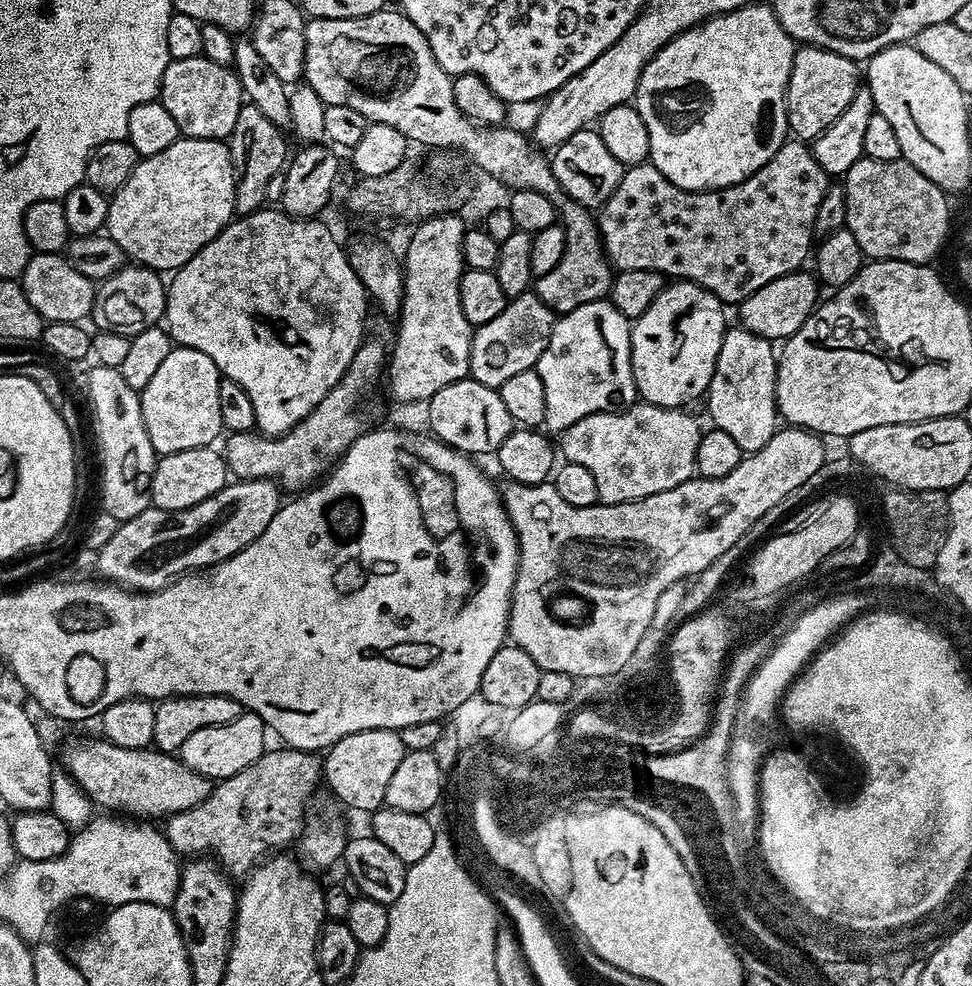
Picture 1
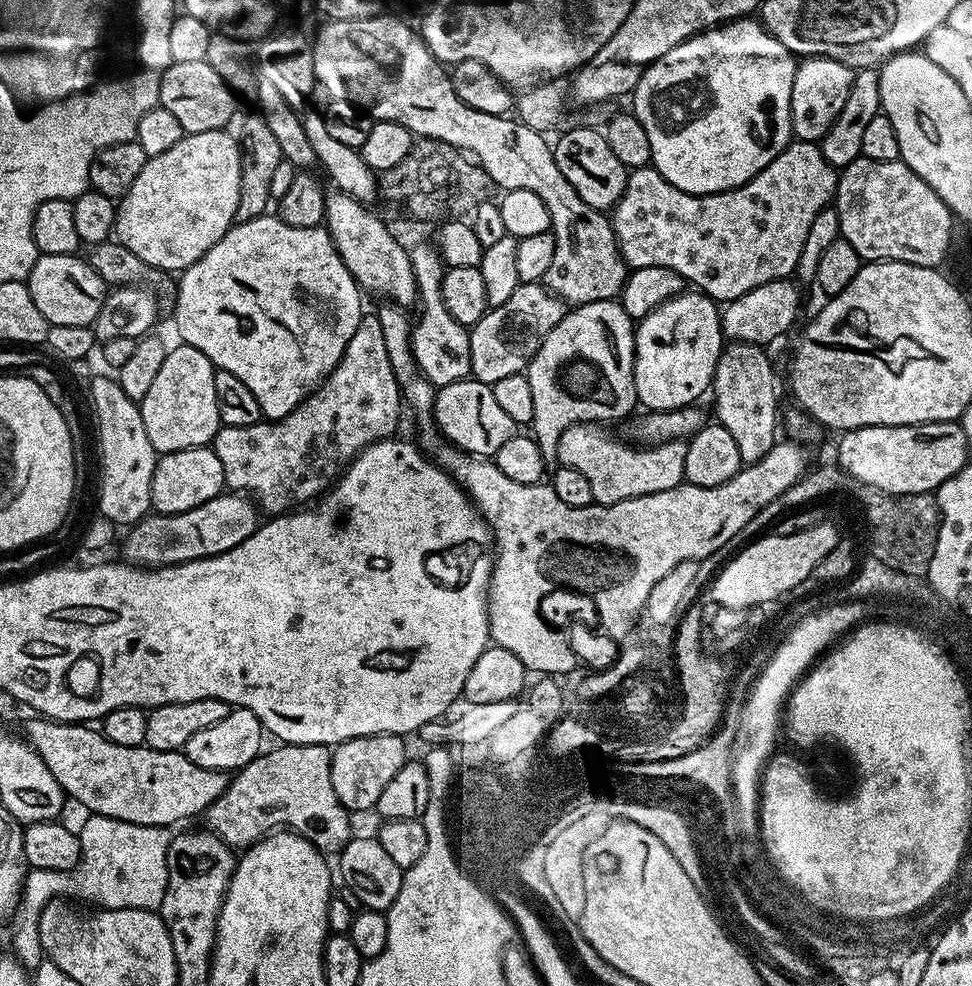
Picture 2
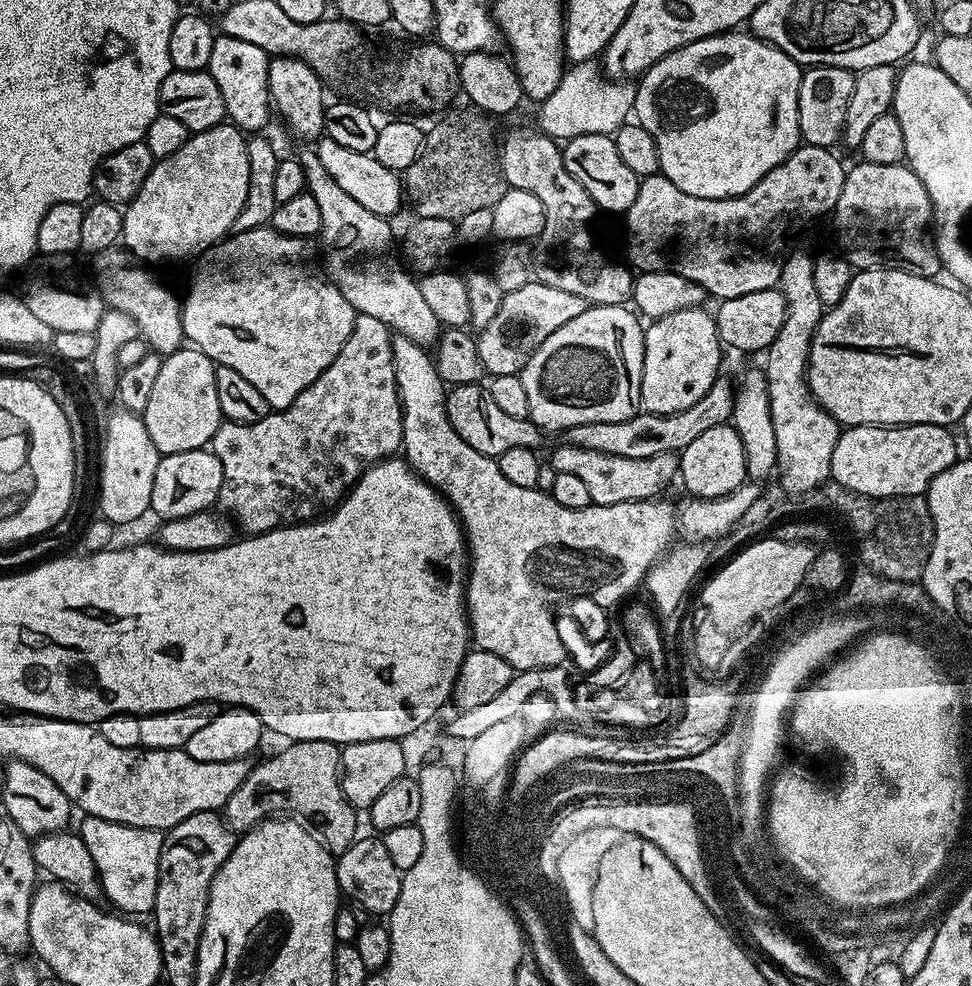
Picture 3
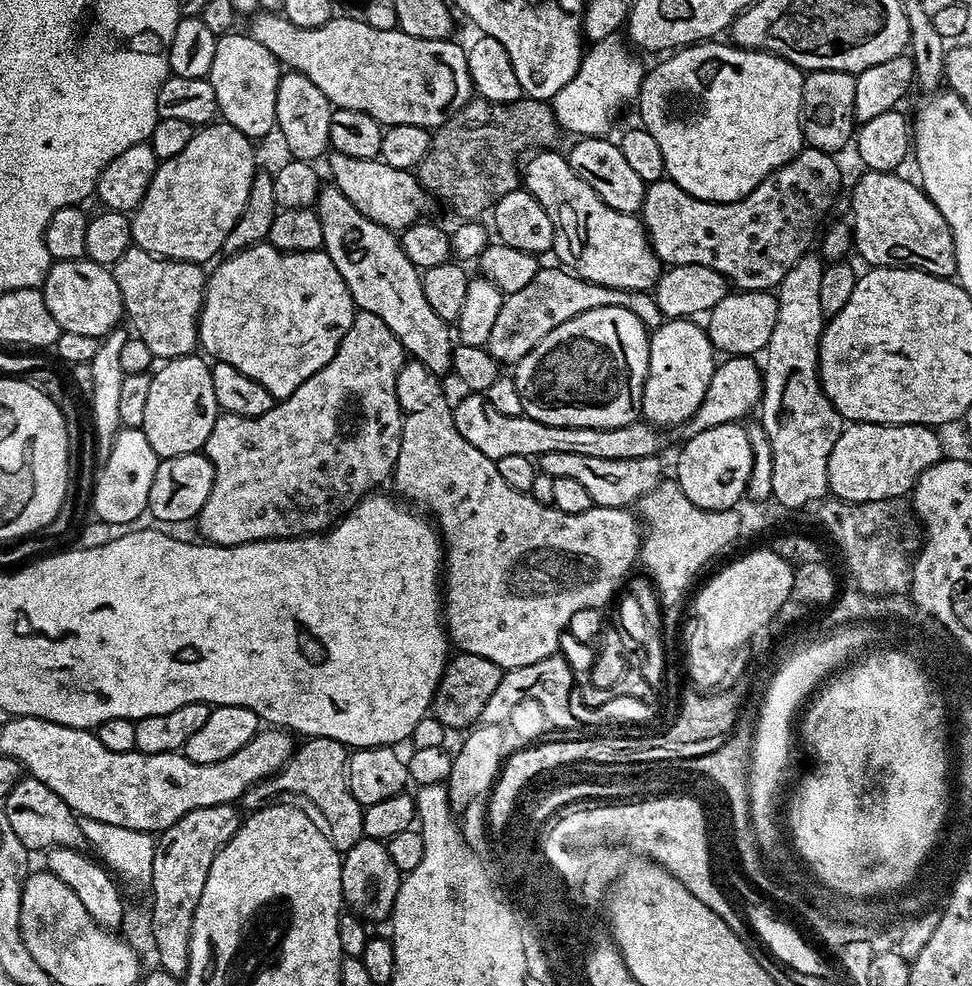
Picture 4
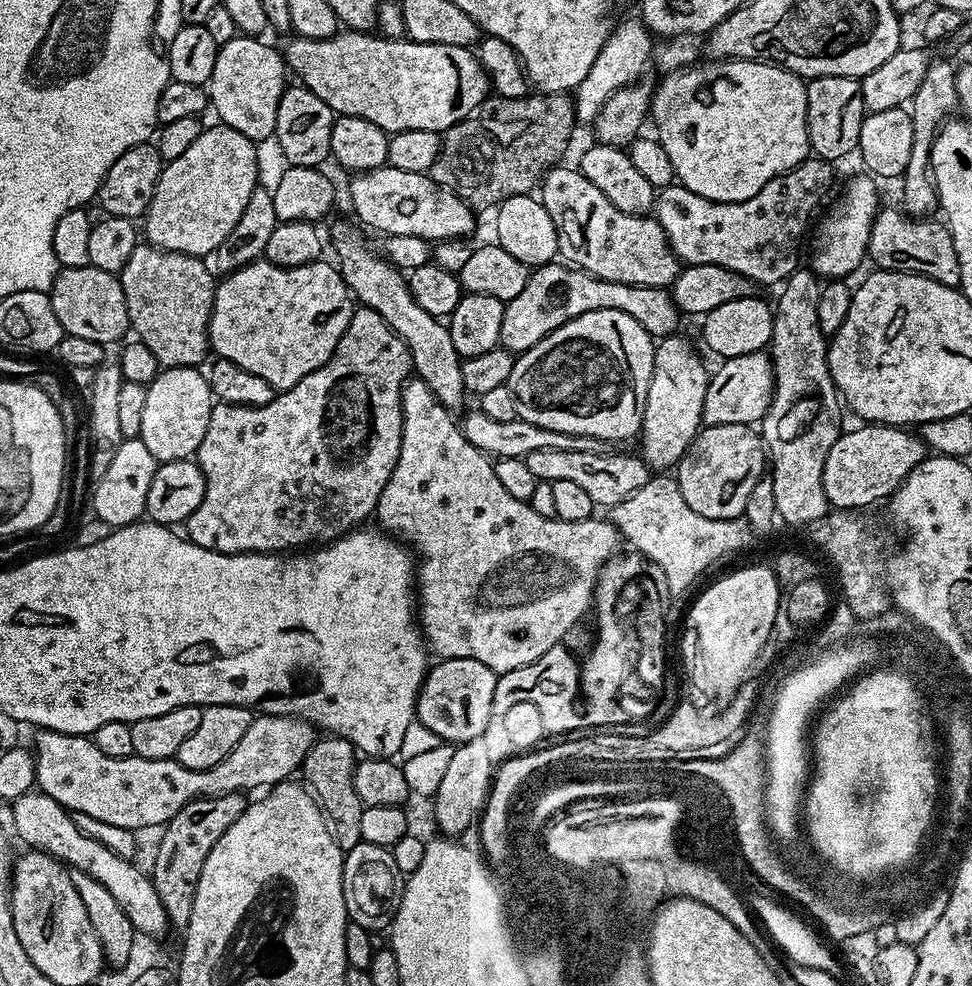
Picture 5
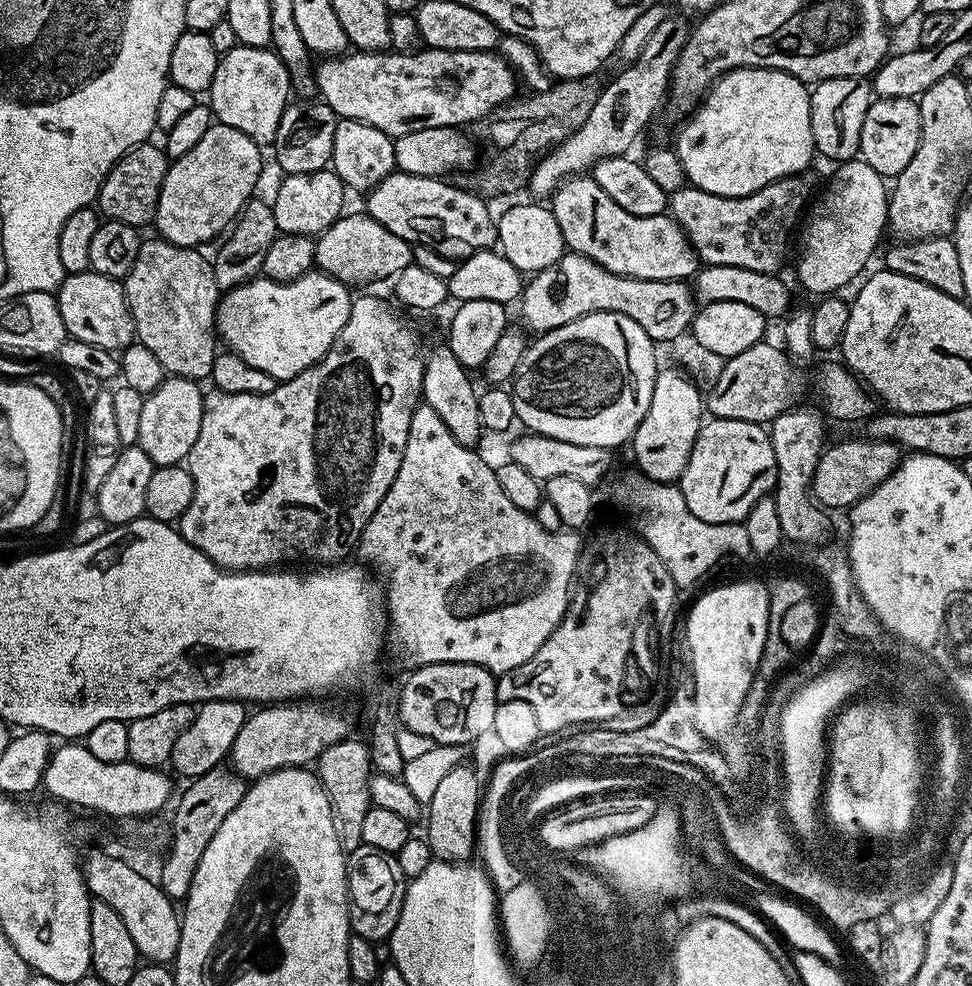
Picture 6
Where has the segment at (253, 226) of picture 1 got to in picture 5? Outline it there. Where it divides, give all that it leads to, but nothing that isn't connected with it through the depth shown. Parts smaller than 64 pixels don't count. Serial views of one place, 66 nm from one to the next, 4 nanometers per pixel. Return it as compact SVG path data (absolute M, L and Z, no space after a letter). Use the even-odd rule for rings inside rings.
M261 258L255 260L252 264L247 264L238 270L227 273L217 283L214 302L212 303L212 313L210 314L210 322L208 323L208 342L211 351L219 359L234 362L234 366L242 366L242 370L250 370L250 374L258 374L258 378L266 378L266 382L270 382L270 386L277 390L294 386L298 382L302 382L302 378L306 378L306 374L318 370L318 366L322 366L334 354L334 350L338 346L342 334L346 334L346 326L350 326L350 318L354 311L353 294L349 291L347 282L341 276L339 267L335 263L327 264L326 260L321 258L310 262L306 266L283 268L282 266L274 266L268 260Z

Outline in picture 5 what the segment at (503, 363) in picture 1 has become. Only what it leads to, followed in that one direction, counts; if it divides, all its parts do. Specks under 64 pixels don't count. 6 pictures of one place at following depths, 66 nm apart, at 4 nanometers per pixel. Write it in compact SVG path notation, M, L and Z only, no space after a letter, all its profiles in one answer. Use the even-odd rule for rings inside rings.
M553 262L539 265L529 275L522 294L518 294L518 298L505 303L499 347L513 354L525 352L533 348L539 340L546 338L554 330L558 330L566 322L594 310L622 310L622 314L630 314L630 318L634 318L634 322L638 322L638 326L642 326L642 330L646 330L648 335L653 338L673 335L679 329L676 327L679 326L680 319L682 319L682 313L672 300L672 293L668 288L630 286L622 282L606 282L602 278L591 276L578 267L569 266L564 262Z

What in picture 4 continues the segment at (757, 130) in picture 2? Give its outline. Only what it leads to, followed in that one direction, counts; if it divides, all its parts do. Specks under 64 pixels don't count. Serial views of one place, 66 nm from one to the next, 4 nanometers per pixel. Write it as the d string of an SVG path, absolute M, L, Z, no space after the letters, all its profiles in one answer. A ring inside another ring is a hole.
M701 42L689 44L687 48L673 51L665 55L661 64L656 64L647 69L644 81L640 87L638 105L640 104L639 123L650 134L654 134L654 142L662 149L662 162L667 179L675 182L686 194L694 198L702 198L706 202L734 202L741 200L746 194L750 194L762 181L774 170L786 166L799 154L800 149L805 147L804 125L802 123L802 86L804 85L805 73L796 68L789 60L775 56L772 52L755 52L749 48L738 48L731 42Z

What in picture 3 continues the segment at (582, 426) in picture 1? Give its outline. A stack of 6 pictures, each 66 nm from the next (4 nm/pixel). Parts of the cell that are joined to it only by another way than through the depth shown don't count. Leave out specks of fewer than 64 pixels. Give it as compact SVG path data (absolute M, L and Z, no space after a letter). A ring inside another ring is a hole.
M561 442L553 450L550 463L557 473L575 474L589 488L593 504L654 500L678 476L678 460L673 454L662 454L654 458L618 458L614 454L598 454L598 450L586 450L567 442Z

